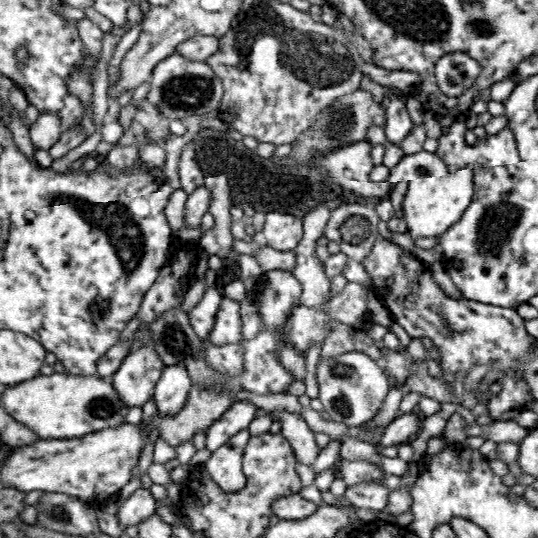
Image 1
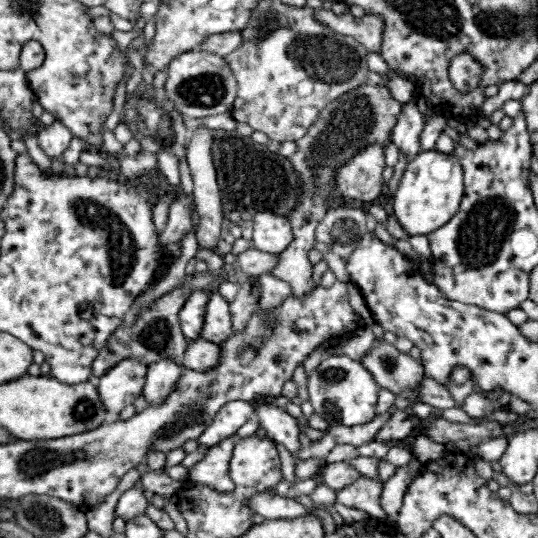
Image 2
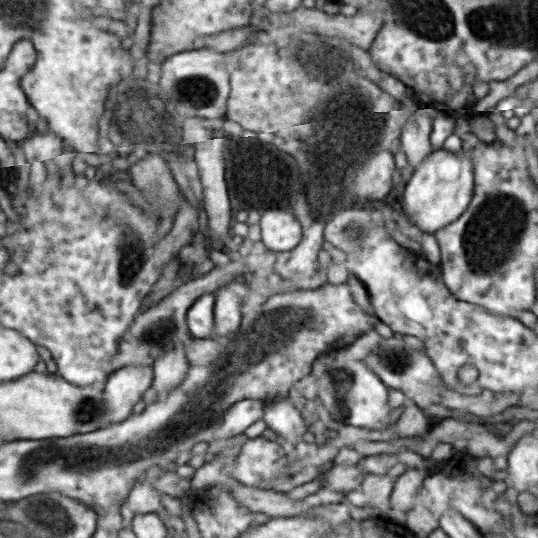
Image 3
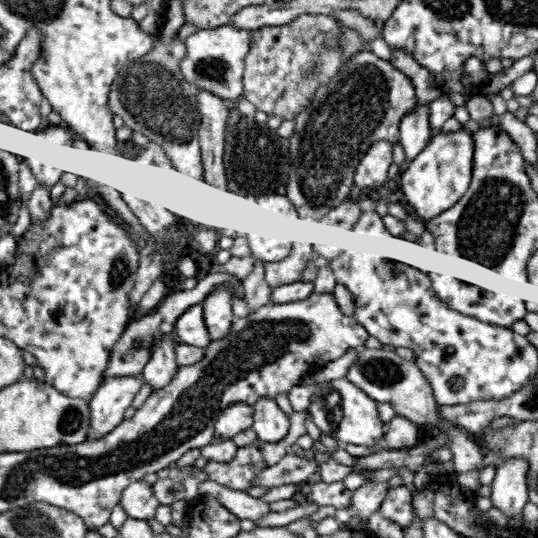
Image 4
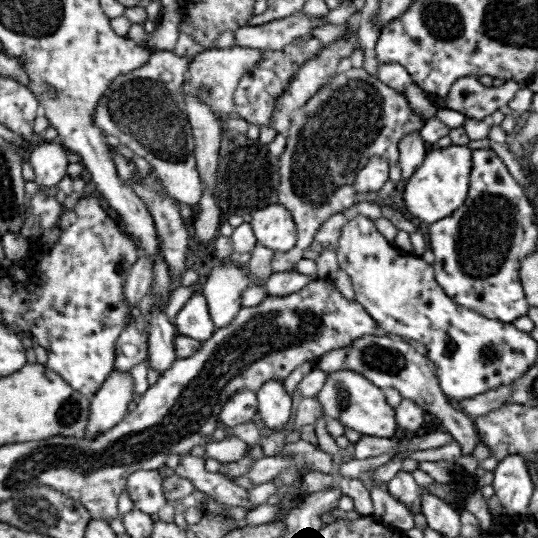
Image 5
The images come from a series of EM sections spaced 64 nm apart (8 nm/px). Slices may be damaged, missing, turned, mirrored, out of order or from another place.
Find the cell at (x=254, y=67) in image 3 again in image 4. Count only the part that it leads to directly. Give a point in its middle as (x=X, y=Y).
(x=286, y=66)

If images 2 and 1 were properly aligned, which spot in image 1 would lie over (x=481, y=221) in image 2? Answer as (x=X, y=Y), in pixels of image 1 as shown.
(x=493, y=219)

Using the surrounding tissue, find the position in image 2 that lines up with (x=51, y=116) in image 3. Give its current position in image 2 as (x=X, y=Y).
(x=59, y=116)

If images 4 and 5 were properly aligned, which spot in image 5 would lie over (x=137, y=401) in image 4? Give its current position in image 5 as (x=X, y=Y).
(x=139, y=395)

